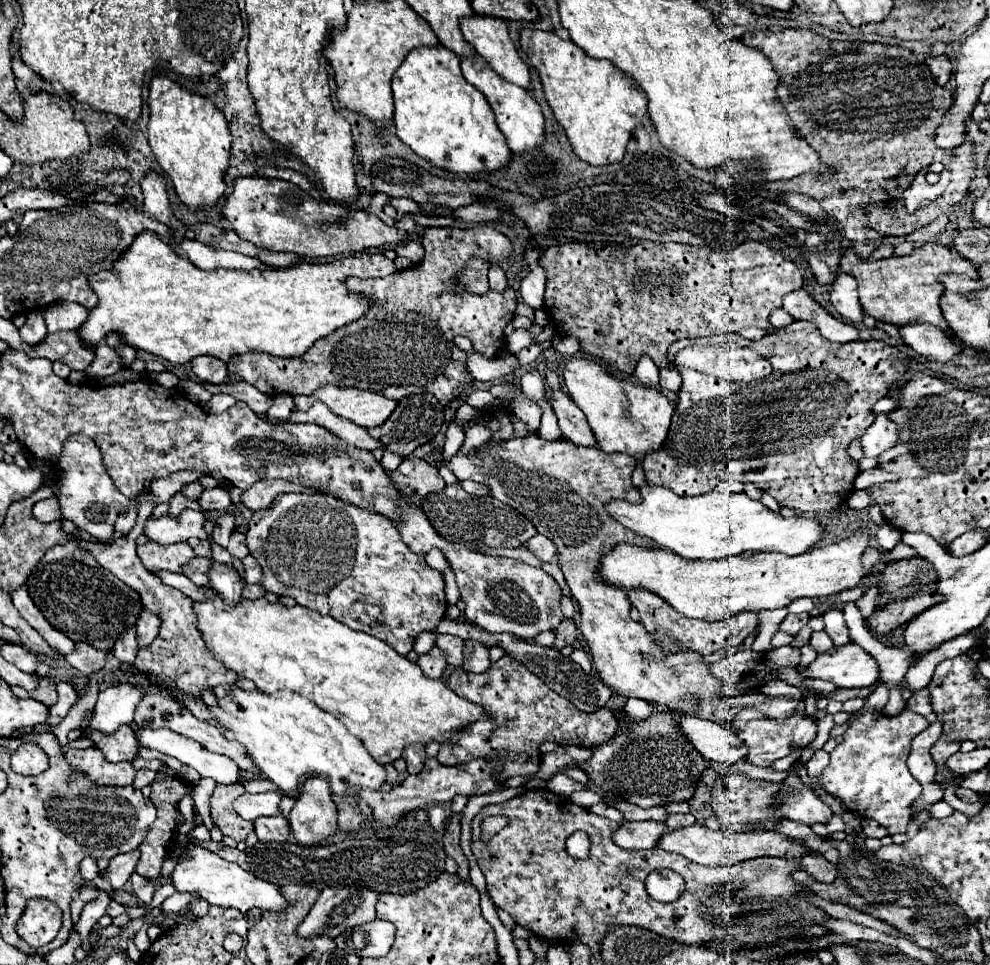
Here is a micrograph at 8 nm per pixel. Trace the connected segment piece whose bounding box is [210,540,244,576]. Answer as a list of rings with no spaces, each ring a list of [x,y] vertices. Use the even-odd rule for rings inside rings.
[[[210,540],[210,548],[212,548],[212,558],[214,558],[216,562],[222,562],[222,564],[234,566],[234,568],[238,570],[238,574],[240,574],[240,576],[244,574],[244,566],[242,566],[242,562],[240,562],[238,558],[232,558],[232,554],[228,554],[228,550],[226,550],[226,548],[216,546],[216,542],[212,542],[212,540]]]

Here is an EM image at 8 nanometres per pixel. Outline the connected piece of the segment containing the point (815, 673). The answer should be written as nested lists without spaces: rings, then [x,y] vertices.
[[[854,642],[818,654],[814,662],[798,668],[798,672],[804,678],[828,680],[838,688],[866,688],[878,680],[876,660]]]

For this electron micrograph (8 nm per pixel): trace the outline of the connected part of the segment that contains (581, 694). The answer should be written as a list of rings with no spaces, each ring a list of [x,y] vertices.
[[[444,618],[442,622],[440,622],[440,626],[436,626],[436,634],[454,634],[454,636],[458,636],[458,638],[474,638],[474,640],[478,640],[478,642],[482,642],[482,644],[486,644],[486,646],[502,646],[508,654],[512,654],[512,658],[516,658],[518,662],[524,662],[524,666],[530,670],[530,672],[534,672],[536,676],[540,676],[542,678],[542,682],[544,684],[548,684],[556,694],[560,694],[562,698],[568,698],[578,710],[582,710],[582,712],[590,712],[590,710],[594,710],[596,706],[606,706],[606,702],[608,702],[608,698],[610,698],[610,688],[602,682],[602,680],[598,680],[598,678],[592,678],[592,676],[588,676],[588,674],[584,674],[584,670],[580,670],[580,666],[576,666],[576,662],[572,662],[570,658],[566,658],[566,656],[562,656],[558,650],[554,650],[554,648],[548,648],[548,646],[534,646],[534,644],[526,644],[526,642],[522,642],[520,638],[516,638],[514,634],[508,634],[508,632],[504,632],[504,634],[490,634],[490,632],[486,632],[486,630],[482,630],[480,626],[474,626],[474,624],[470,624],[470,622],[458,622],[458,620],[448,620],[448,618]]]

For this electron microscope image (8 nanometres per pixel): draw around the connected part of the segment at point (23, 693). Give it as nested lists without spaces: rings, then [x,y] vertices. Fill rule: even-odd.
[[[40,676],[40,686],[36,690],[28,692],[28,690],[24,690],[20,686],[14,686],[12,692],[16,696],[20,696],[20,698],[34,698],[34,700],[46,704],[46,706],[52,706],[52,702],[56,702],[56,698],[58,698],[56,684],[54,684],[54,680],[50,676]]]

